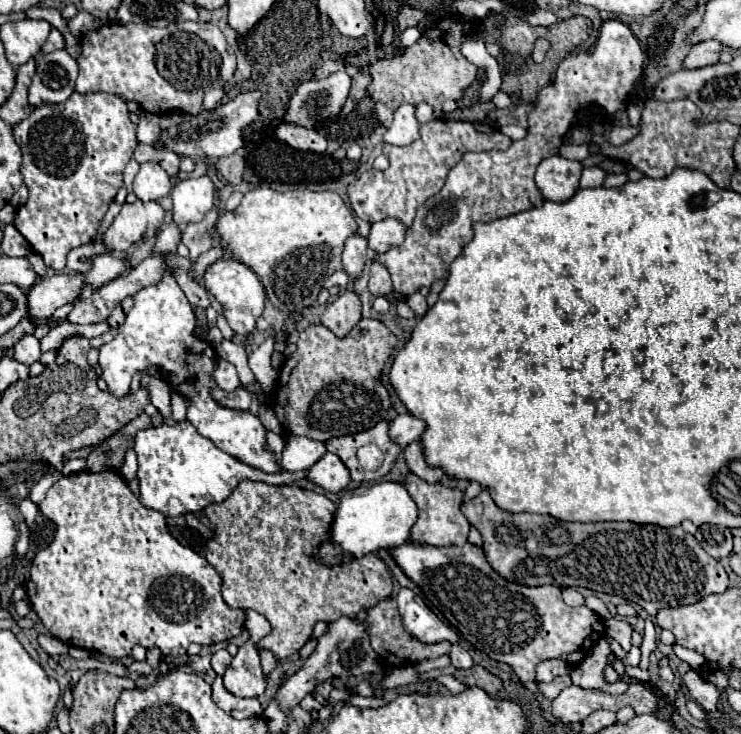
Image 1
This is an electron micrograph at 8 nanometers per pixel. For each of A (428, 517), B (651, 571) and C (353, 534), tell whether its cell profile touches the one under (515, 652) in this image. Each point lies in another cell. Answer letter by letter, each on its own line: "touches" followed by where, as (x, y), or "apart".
A: touches (437, 546)
B: touches (511, 580)
C: touches (398, 545)

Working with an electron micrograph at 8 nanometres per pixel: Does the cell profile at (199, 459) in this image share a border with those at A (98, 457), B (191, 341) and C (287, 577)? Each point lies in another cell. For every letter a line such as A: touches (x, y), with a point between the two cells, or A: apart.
A: touches (137, 432)
B: touches (228, 452)
C: touches (236, 487)

